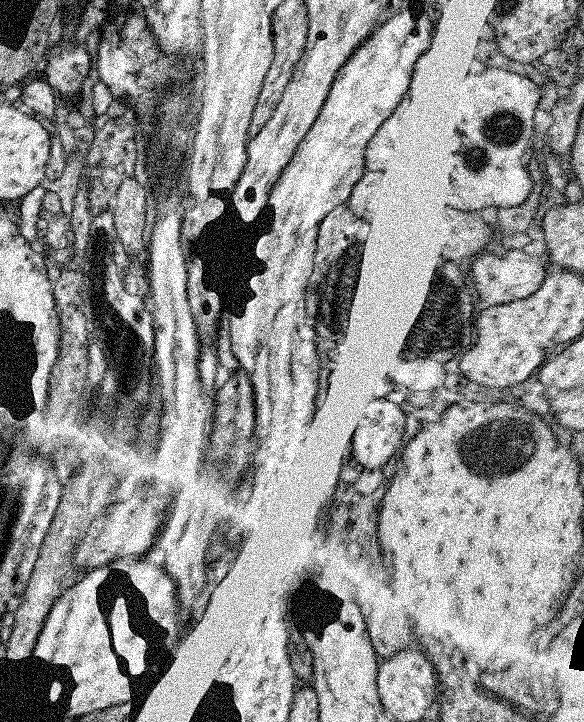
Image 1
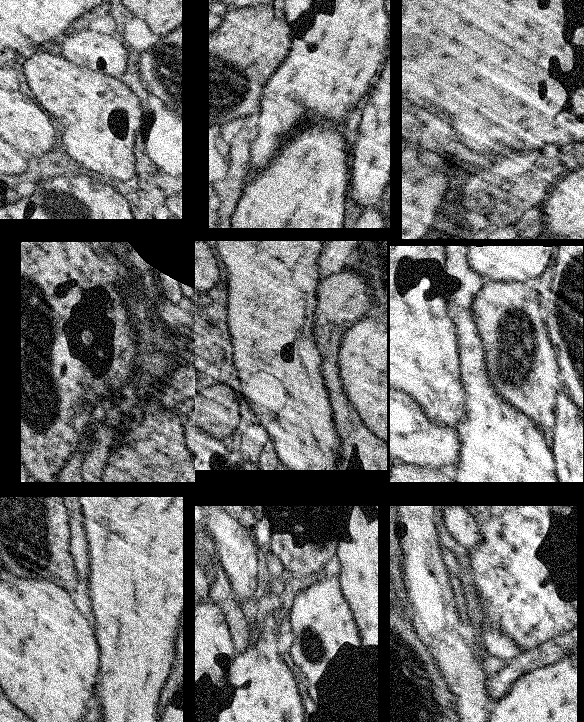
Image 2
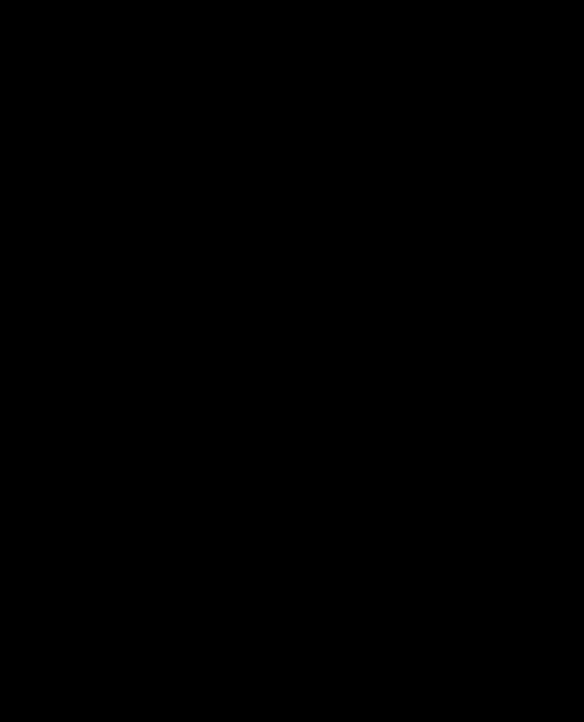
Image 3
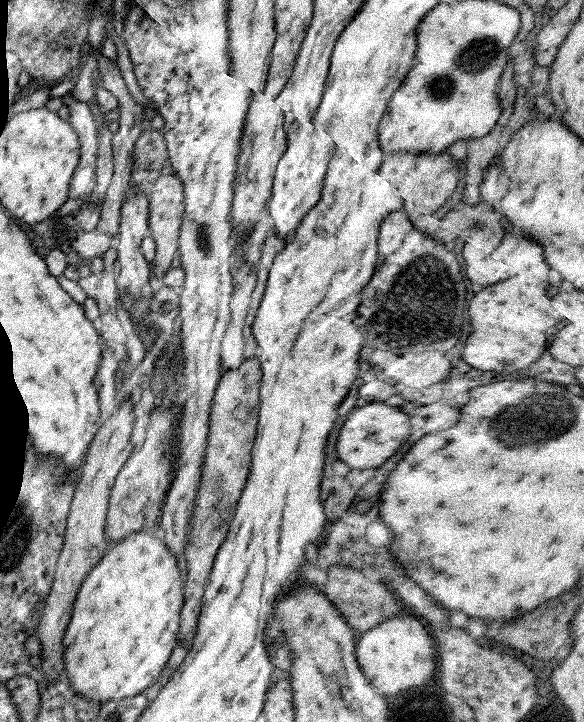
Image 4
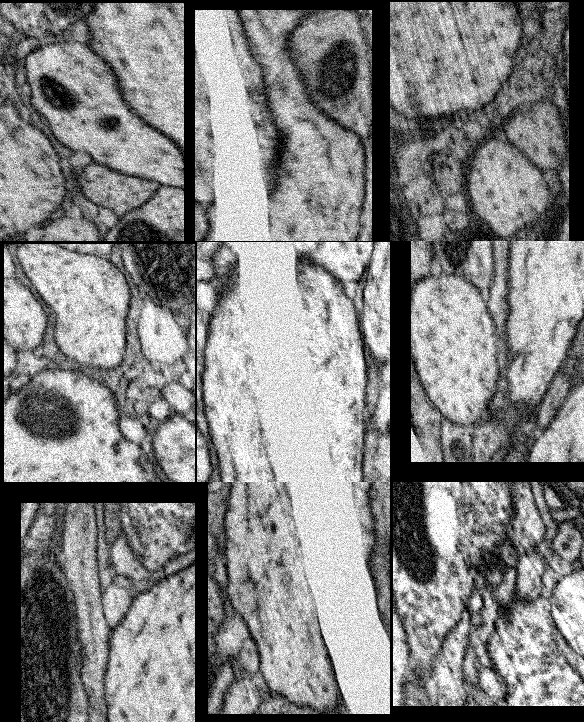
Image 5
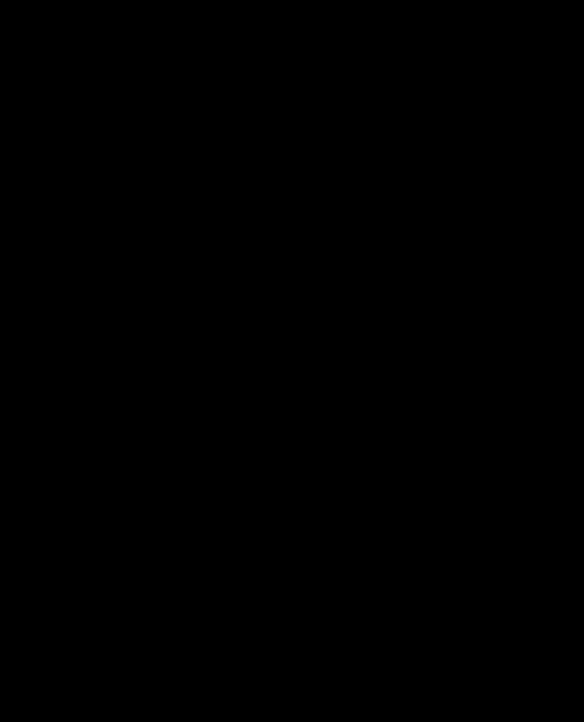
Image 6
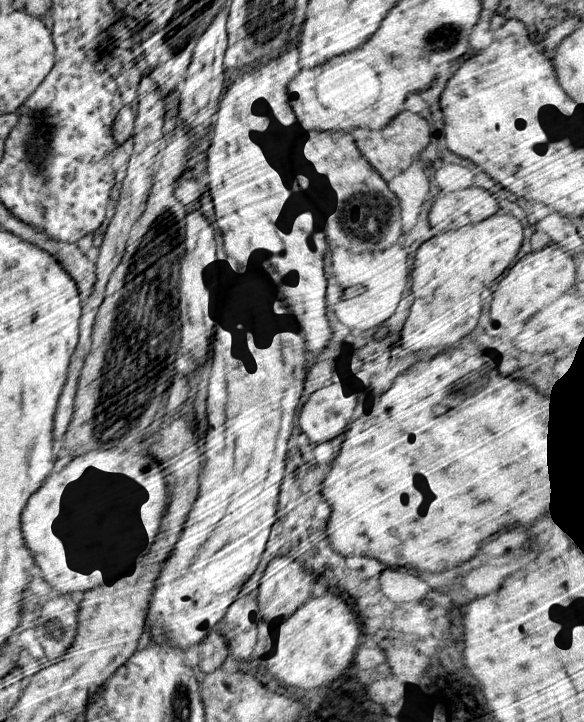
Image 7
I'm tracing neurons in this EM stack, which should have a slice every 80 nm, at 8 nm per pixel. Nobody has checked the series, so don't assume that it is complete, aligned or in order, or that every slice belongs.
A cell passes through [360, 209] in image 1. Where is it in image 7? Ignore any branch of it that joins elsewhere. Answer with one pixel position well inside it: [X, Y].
[384, 152]

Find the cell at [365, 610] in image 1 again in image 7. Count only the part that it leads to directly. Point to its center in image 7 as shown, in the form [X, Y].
[282, 590]

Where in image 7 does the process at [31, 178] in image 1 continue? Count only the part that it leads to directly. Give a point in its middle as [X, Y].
[3, 59]

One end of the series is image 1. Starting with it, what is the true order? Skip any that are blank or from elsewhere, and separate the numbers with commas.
1, 4, 5, 2, 7

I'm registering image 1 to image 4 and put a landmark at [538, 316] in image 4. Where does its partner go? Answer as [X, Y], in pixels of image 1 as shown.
[539, 338]

